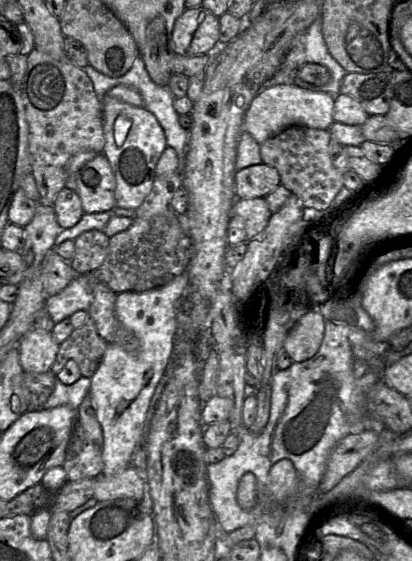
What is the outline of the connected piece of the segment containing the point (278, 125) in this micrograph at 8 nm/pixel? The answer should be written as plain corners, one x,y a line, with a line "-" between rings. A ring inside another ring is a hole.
293,83
278,84
255,96
244,116
244,130
259,144
294,125
329,130
334,122
334,102
333,97
324,92
304,89

